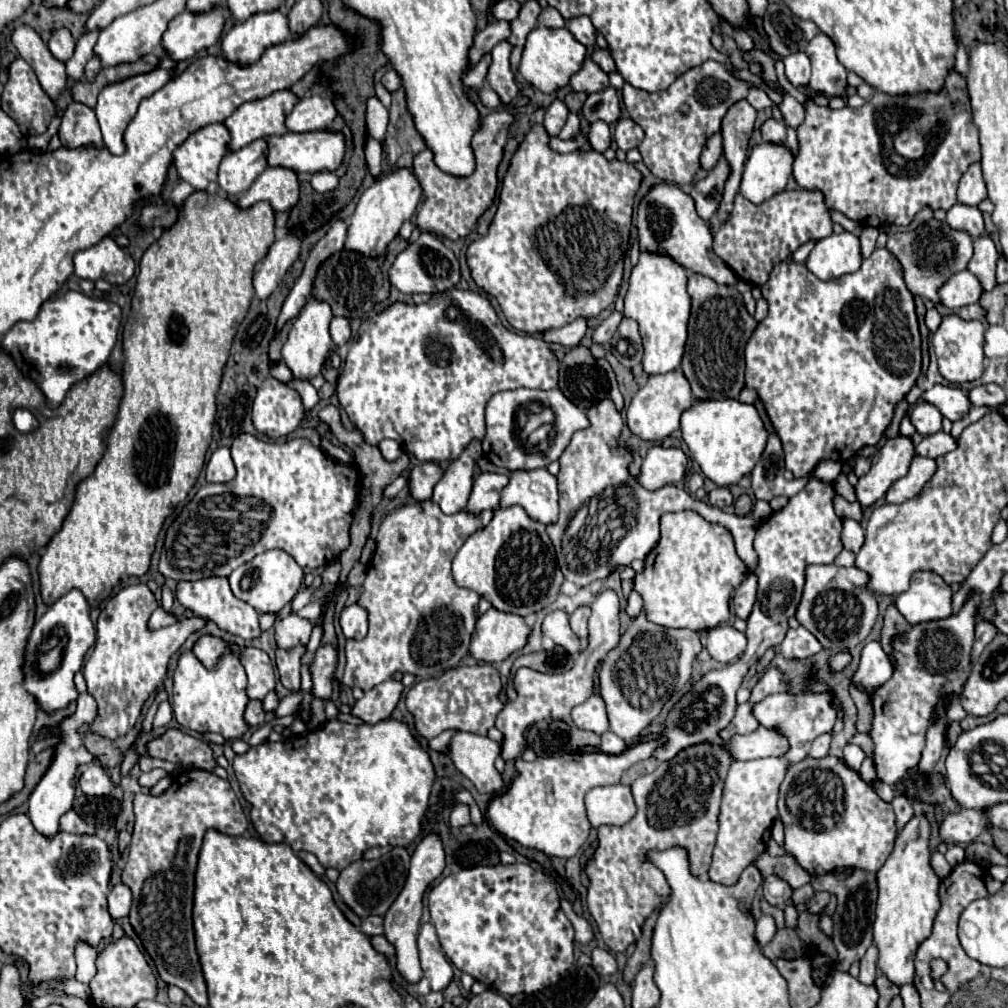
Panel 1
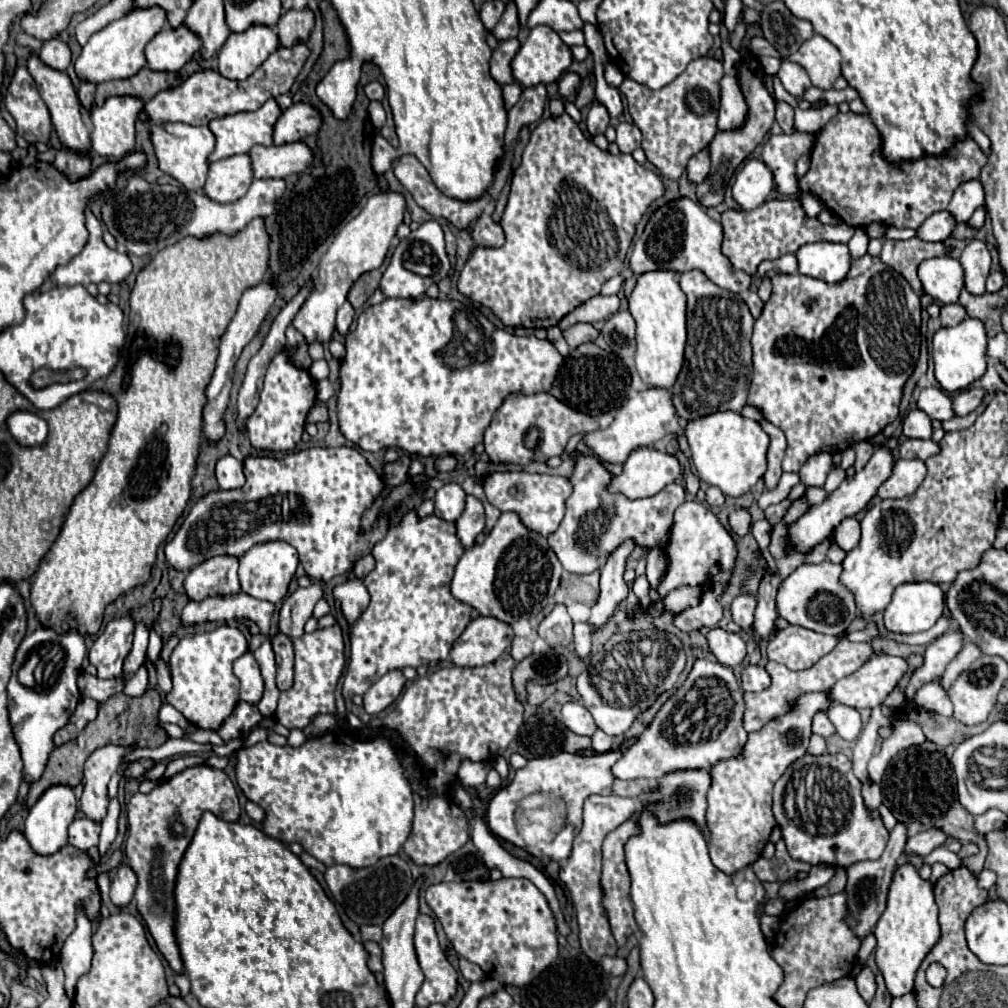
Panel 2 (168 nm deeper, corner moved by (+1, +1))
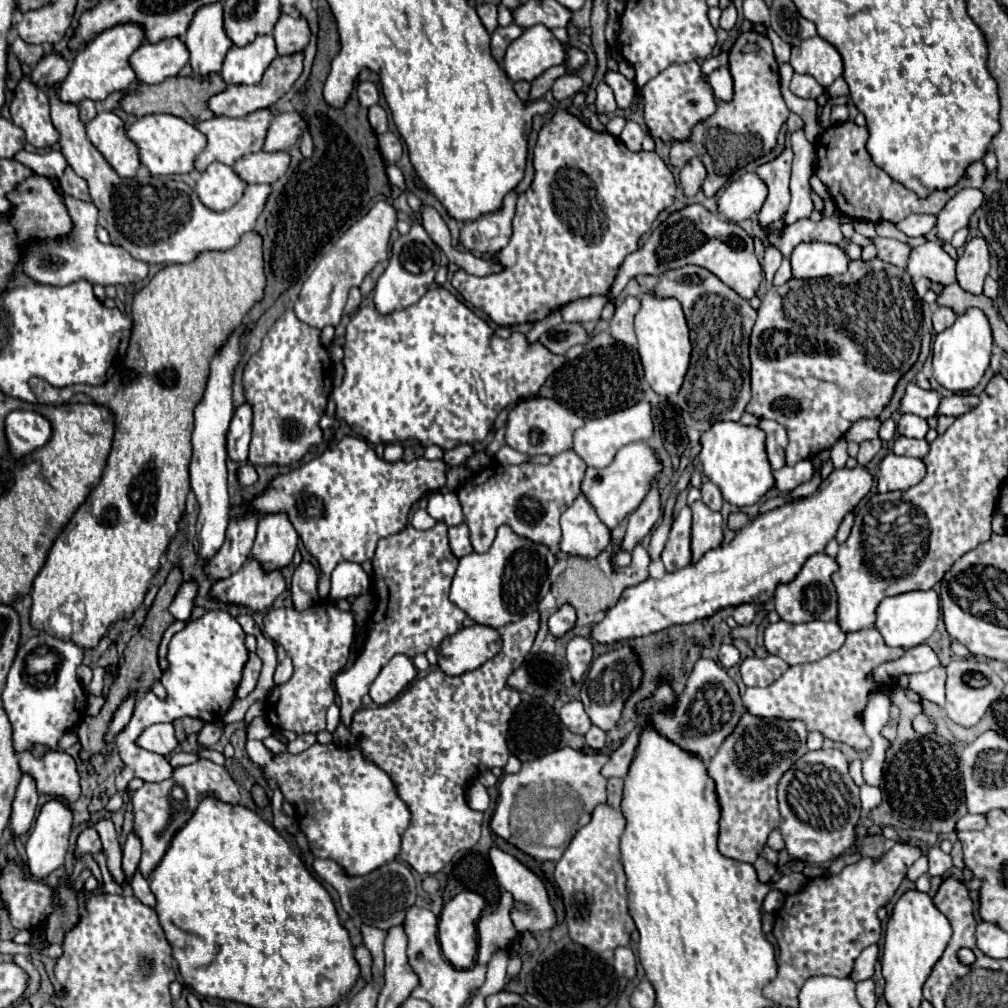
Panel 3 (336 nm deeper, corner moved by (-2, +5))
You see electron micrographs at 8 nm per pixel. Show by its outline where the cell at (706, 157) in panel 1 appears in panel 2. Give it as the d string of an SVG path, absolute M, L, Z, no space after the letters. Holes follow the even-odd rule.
M702 150L690 158L686 176L692 184L700 184L708 176L708 170L710 170L710 156L708 156L708 150Z

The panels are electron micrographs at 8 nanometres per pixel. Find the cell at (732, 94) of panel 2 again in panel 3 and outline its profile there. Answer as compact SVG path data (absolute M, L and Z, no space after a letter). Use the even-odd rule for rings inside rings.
M729 68L713 70L709 74L709 80L711 80L711 86L715 90L717 100L721 100L721 102L731 102L733 100L733 78L731 78Z

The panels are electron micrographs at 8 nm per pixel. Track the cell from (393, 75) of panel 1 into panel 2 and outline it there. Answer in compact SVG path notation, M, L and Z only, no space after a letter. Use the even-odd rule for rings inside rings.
M370 82L370 84L366 84L366 88L364 88L364 92L366 92L366 96L370 98L370 100L382 100L384 98L384 88L382 88L382 84L380 82Z

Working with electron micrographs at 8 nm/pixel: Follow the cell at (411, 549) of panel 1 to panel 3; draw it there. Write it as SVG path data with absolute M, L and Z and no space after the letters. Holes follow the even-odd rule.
M441 522L423 532L409 524L401 532L379 540L373 556L373 594L377 604L369 620L369 634L353 666L335 678L335 688L341 698L341 720L347 726L351 724L353 712L359 710L363 694L369 692L381 668L395 654L415 658L429 648L437 652L447 636L463 628L467 614L449 600L449 586L457 564L459 560L449 548L447 524Z

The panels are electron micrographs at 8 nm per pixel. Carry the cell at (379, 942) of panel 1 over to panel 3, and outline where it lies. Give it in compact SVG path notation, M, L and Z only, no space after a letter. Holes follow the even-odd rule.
M359 944L359 946L355 948L355 958L357 958L359 966L361 966L361 976L369 982L369 980L371 980L371 966L373 966L373 956L371 956L371 952L369 952L363 944Z

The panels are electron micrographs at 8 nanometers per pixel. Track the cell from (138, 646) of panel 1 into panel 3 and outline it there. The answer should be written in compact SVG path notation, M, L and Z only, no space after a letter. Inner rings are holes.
M249 558L237 574L217 580L209 590L209 598L265 614L283 590L285 582L279 570L265 574L259 564Z

